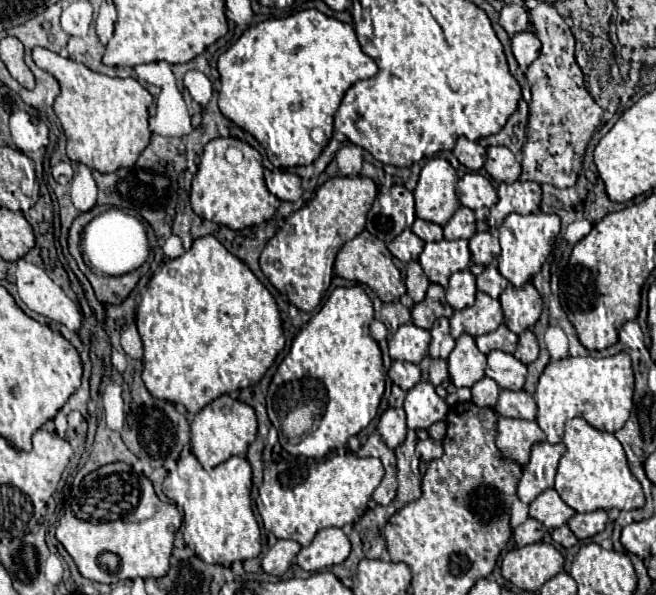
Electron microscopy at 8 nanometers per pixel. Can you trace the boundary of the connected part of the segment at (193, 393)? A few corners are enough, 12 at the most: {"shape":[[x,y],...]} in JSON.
{"shape":[[214,236],[148,282],[154,398],[198,414],[284,348],[276,300]]}

